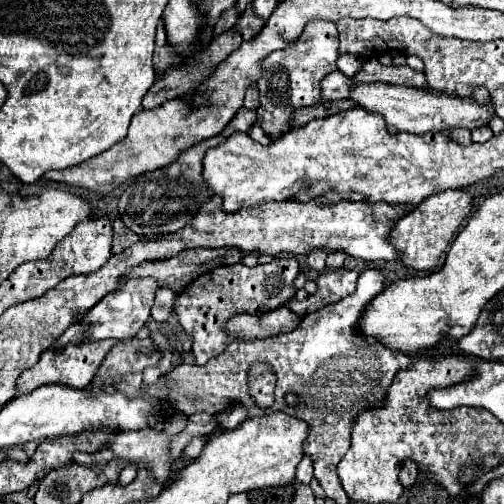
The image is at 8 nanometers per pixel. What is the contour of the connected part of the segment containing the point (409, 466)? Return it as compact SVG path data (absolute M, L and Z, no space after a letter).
M404 461L404 465L400 467L400 473L398 473L398 479L400 483L410 489L414 483L416 483L416 475L418 475L418 467L412 463L412 461Z

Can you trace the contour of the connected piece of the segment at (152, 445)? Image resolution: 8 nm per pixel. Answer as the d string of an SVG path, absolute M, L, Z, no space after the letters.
M176 415L164 423L162 431L142 429L142 431L122 431L110 437L108 447L116 457L130 459L136 465L146 465L162 483L168 479L170 461L168 461L168 443L170 437L180 433L186 427L186 417Z

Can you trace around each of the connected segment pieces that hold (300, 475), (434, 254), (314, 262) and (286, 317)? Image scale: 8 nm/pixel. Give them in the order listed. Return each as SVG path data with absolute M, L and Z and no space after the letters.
M304 455L302 461L298 464L295 473L295 480L303 484L310 484L313 479L312 460L307 455Z
M444 191L436 193L428 199L424 199L420 205L416 205L410 215L404 215L392 231L388 233L388 241L396 245L396 249L402 253L400 261L406 267L412 267L416 271L430 271L438 265L440 255L448 249L452 237L456 235L454 231L460 229L462 221L466 215L472 211L472 197L464 191Z
M318 247L314 249L312 253L308 253L308 265L306 265L306 271L316 271L316 273L322 273L326 269L324 261L326 261L326 247Z
M286 305L272 311L264 313L262 317L258 315L236 315L232 321L226 325L226 333L232 337L232 341L248 341L248 339L260 339L260 337L270 337L276 333L288 333L296 329L300 323L300 315L290 311Z

